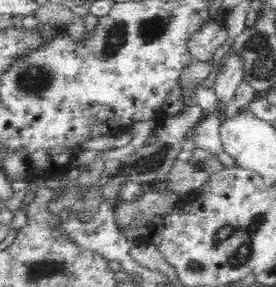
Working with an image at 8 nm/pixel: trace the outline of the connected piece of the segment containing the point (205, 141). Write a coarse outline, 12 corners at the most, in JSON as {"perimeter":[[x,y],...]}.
{"perimeter":[[219,107],[194,127],[197,145],[217,151],[224,166],[237,162],[221,147]]}

